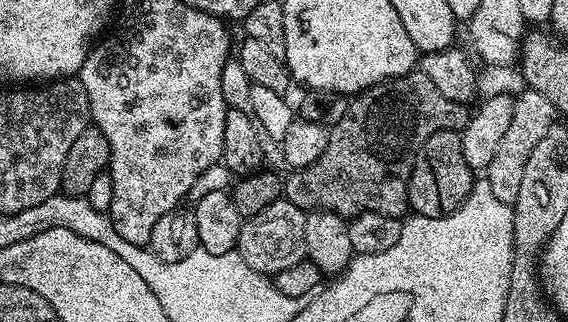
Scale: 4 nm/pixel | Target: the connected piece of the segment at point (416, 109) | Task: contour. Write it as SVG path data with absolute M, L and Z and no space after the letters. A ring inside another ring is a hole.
M412 71L403 77L394 77L392 81L372 85L370 89L352 96L347 102L347 110L341 123L330 126L329 147L325 147L325 155L321 155L317 163L288 172L283 177L283 197L298 209L324 209L348 219L359 213L380 213L402 218L409 209L407 184L420 147L427 142L429 135L437 131L462 131L468 120L468 106L453 103L453 99L445 99L445 95L441 95L441 91L433 87L433 79L426 77L422 71Z

